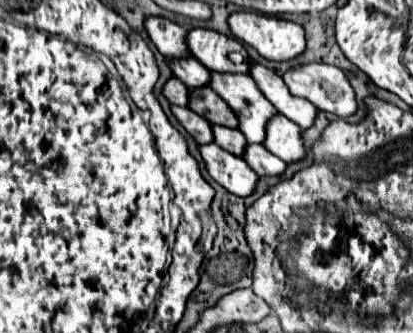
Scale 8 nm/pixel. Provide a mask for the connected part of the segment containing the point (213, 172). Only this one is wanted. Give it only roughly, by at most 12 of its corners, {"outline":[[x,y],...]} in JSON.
{"outline":[[217,144],[199,146],[209,176],[247,198],[259,176]]}

